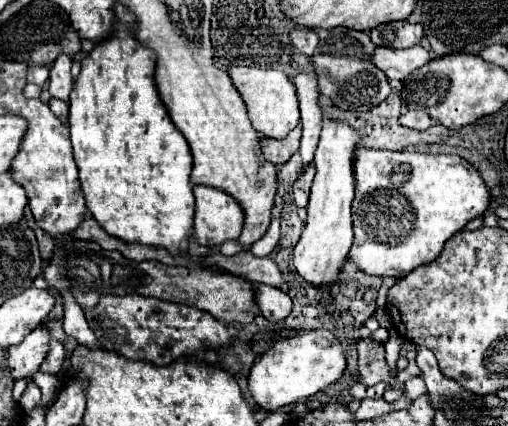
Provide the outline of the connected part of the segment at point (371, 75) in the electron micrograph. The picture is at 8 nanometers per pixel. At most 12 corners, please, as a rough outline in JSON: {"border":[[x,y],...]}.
{"border":[[318,28],[322,96],[364,112],[390,94],[366,32]]}

